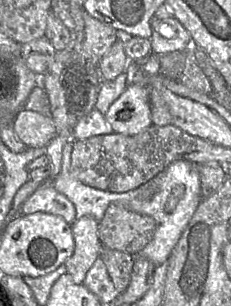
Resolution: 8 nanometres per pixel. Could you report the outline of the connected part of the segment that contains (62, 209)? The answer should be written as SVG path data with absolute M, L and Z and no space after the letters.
M52 182L42 183L21 206L23 215L36 212L59 215L69 224L76 221L74 204L65 195L59 193Z

